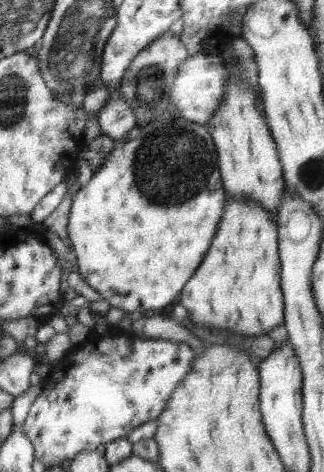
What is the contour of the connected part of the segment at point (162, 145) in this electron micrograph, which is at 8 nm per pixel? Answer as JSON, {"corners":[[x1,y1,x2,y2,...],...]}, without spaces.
{"corners":[[176,111,167,113,162,119,141,126,138,137,116,145,112,152,108,153,104,165,92,175,91,180,76,191,68,221,68,237,72,241,73,251,78,259,75,270,86,281,86,284,103,296,103,299,108,304,114,308,120,308,125,313,134,311,151,313,153,309,164,308,180,294,184,284,190,280,190,276,200,267,203,258,209,252,212,238,214,238,216,230,218,230,218,222,221,221,223,216,226,199,226,191,222,184,219,169,217,148,207,127,185,119]]}

